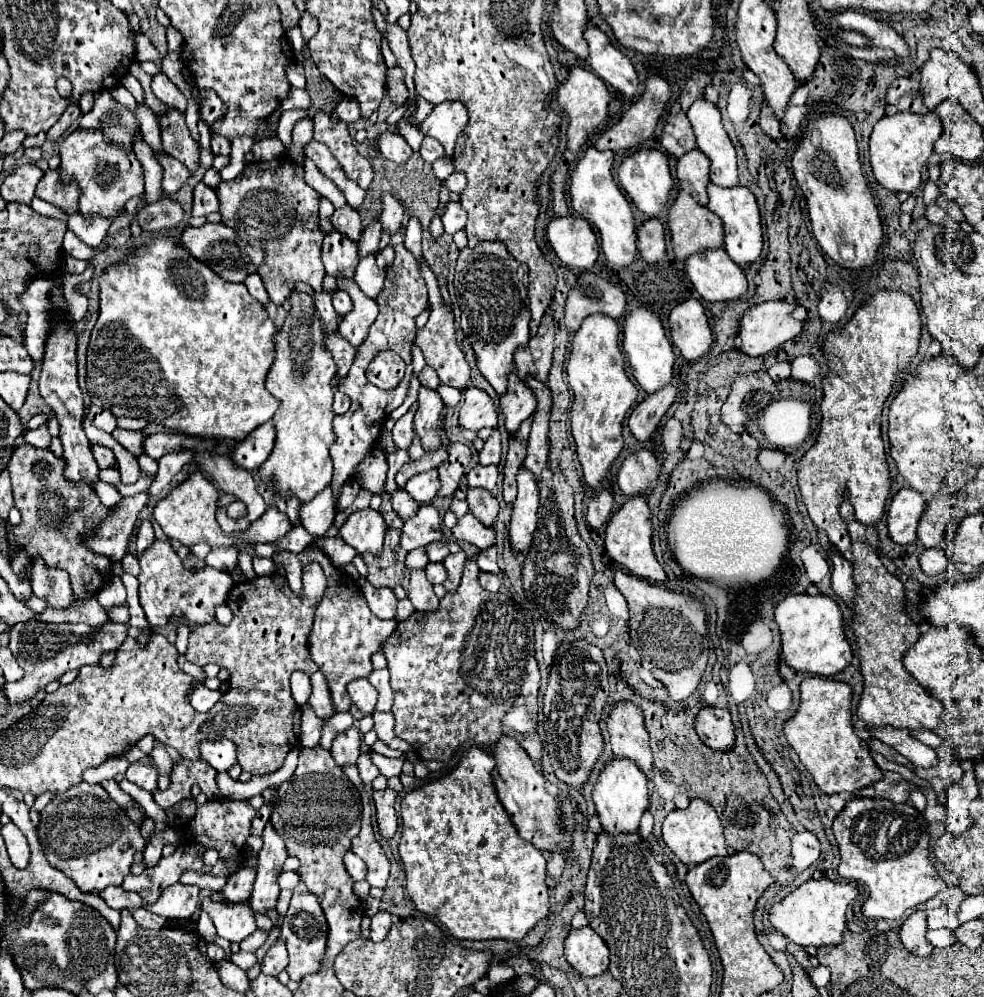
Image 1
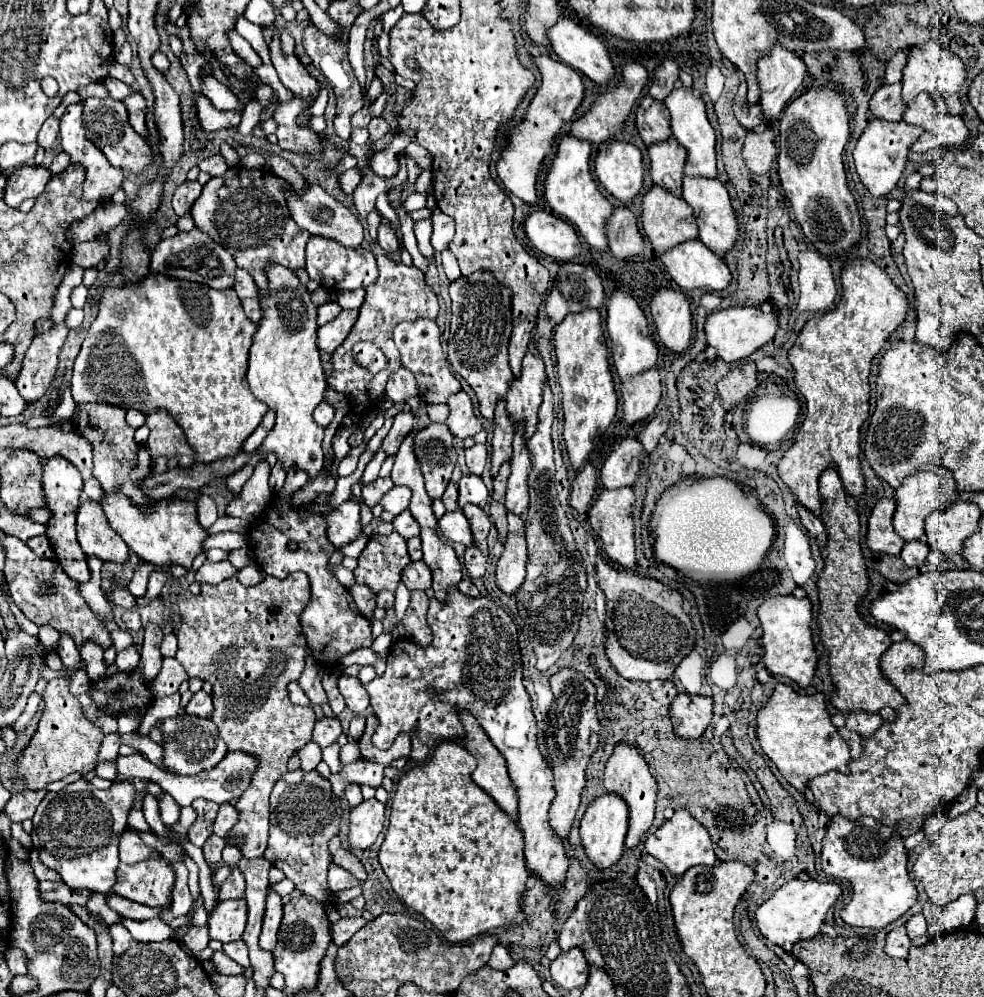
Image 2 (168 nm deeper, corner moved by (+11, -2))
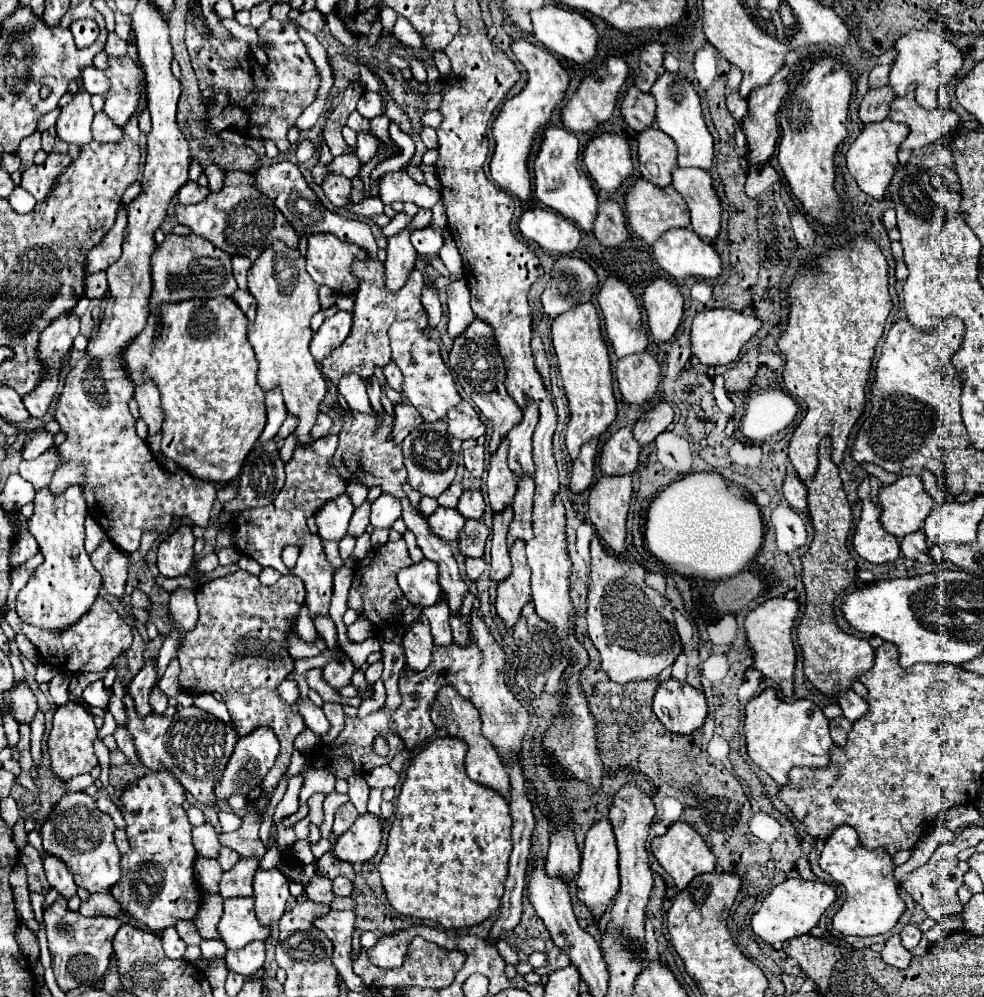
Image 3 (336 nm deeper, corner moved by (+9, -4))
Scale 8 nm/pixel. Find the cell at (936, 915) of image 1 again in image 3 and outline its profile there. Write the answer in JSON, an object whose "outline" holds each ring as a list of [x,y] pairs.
{"outline":[[[907,924],[907,926],[901,930],[899,936],[901,936],[901,944],[903,944],[907,950],[911,950],[913,946],[917,946],[919,940],[921,940],[921,932],[919,932],[919,928],[913,926],[913,924]]]}

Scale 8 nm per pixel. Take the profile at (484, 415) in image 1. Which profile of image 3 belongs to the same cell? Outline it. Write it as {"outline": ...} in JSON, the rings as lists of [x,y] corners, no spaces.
{"outline":[[[461,402],[459,406],[451,408],[447,412],[447,424],[453,438],[467,440],[467,438],[479,438],[485,434],[485,424],[479,418],[479,414],[473,410],[469,402]]]}

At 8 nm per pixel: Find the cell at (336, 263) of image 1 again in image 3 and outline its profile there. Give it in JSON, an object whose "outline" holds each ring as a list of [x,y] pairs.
{"outline":[[[311,234],[307,238],[307,274],[319,286],[329,286],[343,294],[355,292],[357,284],[355,276],[351,276],[351,264],[355,260],[365,260],[367,252],[333,234]]]}

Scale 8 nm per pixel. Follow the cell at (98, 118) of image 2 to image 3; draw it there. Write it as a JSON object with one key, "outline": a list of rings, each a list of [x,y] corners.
{"outline":[[[97,112],[95,114],[91,132],[93,132],[93,140],[95,142],[115,142],[115,140],[119,140],[123,136],[121,128],[111,124],[111,120],[107,120],[105,112]]]}

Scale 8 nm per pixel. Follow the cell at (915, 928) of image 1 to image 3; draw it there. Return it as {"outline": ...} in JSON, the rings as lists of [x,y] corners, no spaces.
{"outline":[[[893,934],[887,942],[885,942],[885,948],[881,952],[881,958],[891,964],[891,966],[897,966],[897,968],[905,968],[909,962],[911,962],[911,952],[903,948],[901,940],[899,940],[899,934]]]}

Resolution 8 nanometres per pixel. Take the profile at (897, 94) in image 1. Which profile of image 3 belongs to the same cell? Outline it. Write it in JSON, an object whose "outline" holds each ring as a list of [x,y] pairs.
{"outline":[[[889,86],[883,88],[875,88],[869,90],[863,96],[863,102],[859,106],[859,120],[863,124],[871,124],[871,122],[881,122],[887,118],[887,104],[895,98],[895,94],[891,92]]]}

